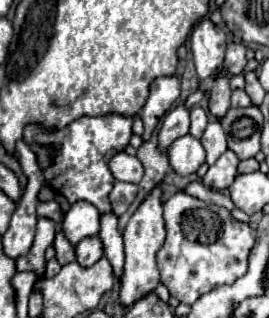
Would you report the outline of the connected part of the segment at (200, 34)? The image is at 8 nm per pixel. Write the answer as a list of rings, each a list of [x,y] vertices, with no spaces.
[[[208,18],[200,20],[192,30],[190,50],[200,82],[208,80],[224,62],[224,50],[226,50],[224,30],[212,24]]]

